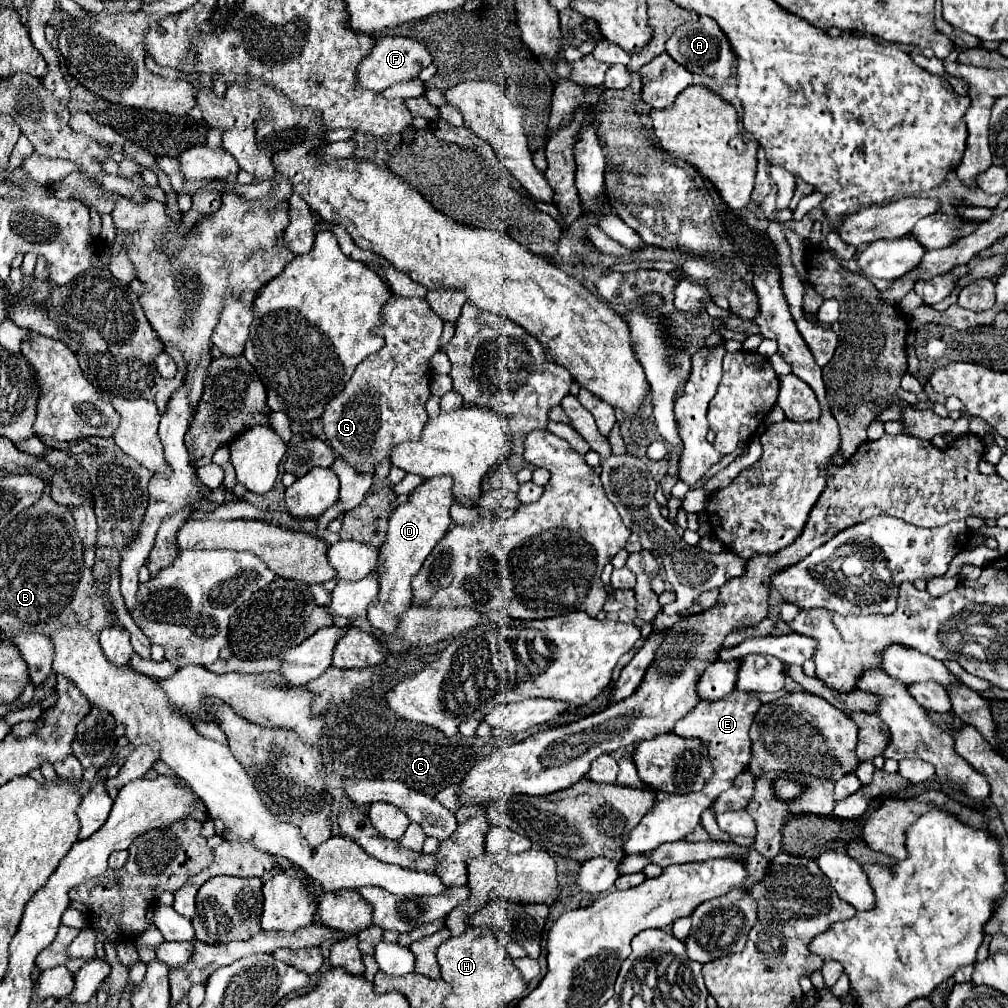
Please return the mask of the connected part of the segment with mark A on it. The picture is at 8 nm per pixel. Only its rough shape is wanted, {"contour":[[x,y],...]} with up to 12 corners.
{"contour":[[714,19],[676,27],[666,53],[724,81],[736,63]]}

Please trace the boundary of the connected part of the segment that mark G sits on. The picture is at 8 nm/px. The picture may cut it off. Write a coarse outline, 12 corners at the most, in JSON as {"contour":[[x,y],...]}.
{"contour":[[392,295],[322,415],[328,445],[374,471],[420,437],[442,319]]}

